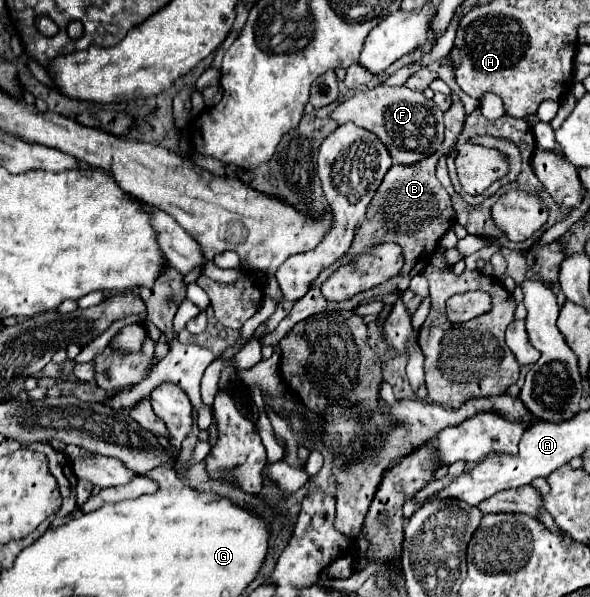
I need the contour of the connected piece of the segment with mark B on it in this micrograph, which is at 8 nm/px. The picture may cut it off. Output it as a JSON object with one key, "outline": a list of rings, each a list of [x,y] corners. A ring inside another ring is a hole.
{"outline":[[[451,92],[451,108],[445,112],[445,140],[441,144],[441,148],[431,156],[431,158],[425,158],[423,162],[417,162],[413,166],[401,166],[401,164],[393,164],[389,168],[389,172],[385,174],[381,186],[377,188],[377,194],[373,196],[369,208],[367,208],[367,214],[365,214],[365,220],[359,224],[357,232],[355,232],[355,240],[351,244],[351,252],[349,254],[357,254],[359,250],[367,250],[369,244],[381,244],[381,242],[395,242],[401,246],[403,250],[403,256],[405,256],[405,262],[403,262],[403,268],[401,272],[371,288],[371,290],[365,290],[357,296],[353,296],[351,300],[343,300],[343,302],[327,302],[323,296],[321,296],[321,284],[343,264],[343,260],[347,260],[349,254],[345,254],[341,260],[337,260],[337,264],[325,268],[321,272],[321,276],[311,284],[309,292],[299,300],[295,302],[295,306],[291,308],[289,316],[281,320],[281,324],[271,332],[267,334],[265,338],[261,338],[261,344],[263,346],[277,346],[287,334],[289,334],[289,328],[293,328],[293,324],[313,316],[315,312],[329,312],[329,310],[353,310],[357,304],[361,304],[363,300],[371,300],[373,296],[381,296],[381,294],[401,294],[407,290],[409,286],[409,280],[415,276],[415,274],[421,274],[421,270],[429,264],[429,258],[431,254],[435,252],[437,244],[439,244],[439,238],[455,224],[455,210],[451,206],[451,196],[449,192],[441,186],[441,182],[437,180],[435,176],[435,168],[437,168],[437,162],[441,160],[441,156],[445,156],[445,152],[451,152],[461,130],[463,130],[463,122],[465,122],[465,108],[463,108],[463,102],[461,98]]]}

